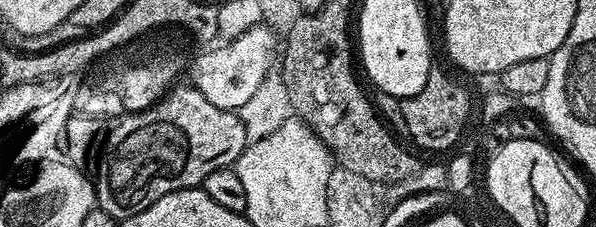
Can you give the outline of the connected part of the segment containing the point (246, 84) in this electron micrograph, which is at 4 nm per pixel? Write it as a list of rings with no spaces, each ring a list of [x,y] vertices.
[[[267,26],[251,28],[245,34],[234,37],[224,48],[208,47],[199,57],[194,57],[193,67],[190,69],[194,88],[213,106],[240,110],[253,98],[259,85],[267,73],[272,71],[274,62],[277,60],[277,48],[275,52],[275,36],[272,29]]]

